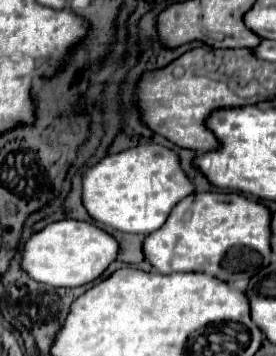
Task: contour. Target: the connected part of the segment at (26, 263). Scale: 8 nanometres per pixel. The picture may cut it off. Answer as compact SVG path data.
M60 219L48 223L42 231L30 235L22 249L20 267L36 283L50 287L78 287L94 281L116 259L118 243L106 231L92 223Z

